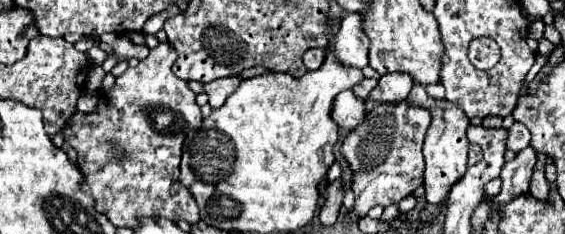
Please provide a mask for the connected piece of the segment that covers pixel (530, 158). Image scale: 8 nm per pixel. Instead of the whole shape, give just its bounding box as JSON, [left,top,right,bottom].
[492,146,536,206]

